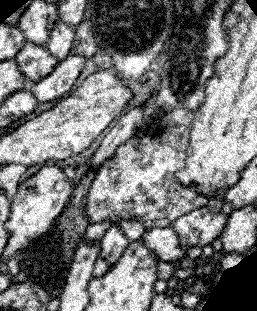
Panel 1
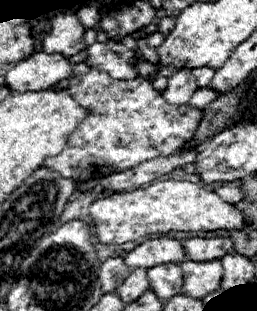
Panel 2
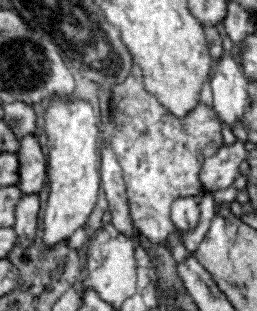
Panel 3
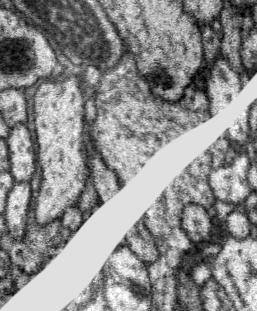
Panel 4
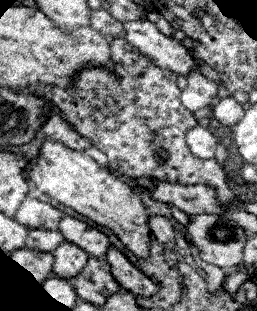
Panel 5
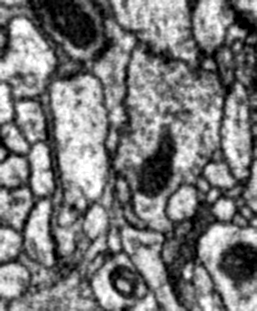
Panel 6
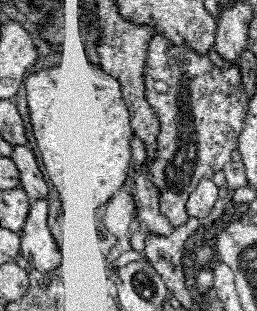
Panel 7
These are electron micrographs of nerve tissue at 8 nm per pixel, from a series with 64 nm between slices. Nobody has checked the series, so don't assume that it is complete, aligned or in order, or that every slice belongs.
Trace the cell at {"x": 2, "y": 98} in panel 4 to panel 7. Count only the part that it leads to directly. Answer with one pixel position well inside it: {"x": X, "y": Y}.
{"x": 8, "y": 123}

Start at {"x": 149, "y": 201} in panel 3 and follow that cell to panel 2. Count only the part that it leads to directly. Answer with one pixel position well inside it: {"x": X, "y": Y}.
{"x": 129, "y": 121}

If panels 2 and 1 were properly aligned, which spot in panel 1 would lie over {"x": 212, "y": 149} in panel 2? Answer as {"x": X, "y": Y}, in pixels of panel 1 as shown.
{"x": 58, "y": 201}

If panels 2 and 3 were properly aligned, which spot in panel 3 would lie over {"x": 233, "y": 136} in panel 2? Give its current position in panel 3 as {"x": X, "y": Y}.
{"x": 128, "y": 262}

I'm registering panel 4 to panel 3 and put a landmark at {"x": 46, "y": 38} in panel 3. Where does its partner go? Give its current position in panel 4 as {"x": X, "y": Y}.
{"x": 41, "y": 33}

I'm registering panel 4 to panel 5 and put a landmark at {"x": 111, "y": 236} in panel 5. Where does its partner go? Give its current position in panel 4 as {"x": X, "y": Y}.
{"x": 41, "y": 176}

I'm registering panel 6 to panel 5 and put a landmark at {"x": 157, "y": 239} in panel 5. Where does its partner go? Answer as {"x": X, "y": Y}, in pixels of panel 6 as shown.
{"x": 79, "y": 228}

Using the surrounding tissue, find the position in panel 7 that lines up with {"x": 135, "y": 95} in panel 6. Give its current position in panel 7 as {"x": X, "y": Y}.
{"x": 153, "y": 94}

